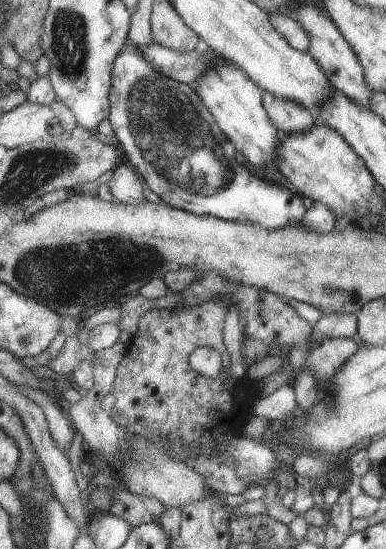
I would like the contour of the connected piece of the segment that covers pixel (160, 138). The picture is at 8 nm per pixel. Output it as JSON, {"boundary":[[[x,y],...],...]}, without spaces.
{"boundary":[[[129,41],[122,47],[122,51],[119,52],[117,60],[114,63],[114,88],[111,89],[109,94],[109,101],[111,101],[111,113],[108,115],[110,119],[111,127],[114,133],[114,142],[118,147],[123,147],[129,161],[133,163],[135,169],[138,169],[138,173],[142,174],[146,180],[149,189],[159,195],[165,204],[169,204],[174,208],[184,209],[188,212],[193,212],[199,215],[211,215],[215,217],[223,218],[224,220],[234,222],[249,222],[252,224],[259,224],[266,227],[267,230],[274,230],[282,228],[288,225],[299,224],[302,221],[302,217],[307,210],[303,204],[302,196],[300,194],[291,193],[289,189],[274,184],[266,180],[260,180],[255,173],[251,173],[251,169],[247,169],[247,165],[239,165],[239,161],[235,161],[235,157],[239,157],[239,153],[236,153],[236,147],[232,144],[231,138],[227,137],[227,134],[218,126],[218,121],[214,118],[214,114],[210,109],[207,109],[206,104],[202,101],[202,97],[190,84],[184,84],[165,74],[157,71],[150,62],[146,60],[145,54],[138,49],[139,46],[131,44]]]}

